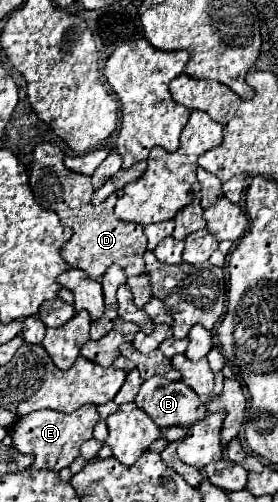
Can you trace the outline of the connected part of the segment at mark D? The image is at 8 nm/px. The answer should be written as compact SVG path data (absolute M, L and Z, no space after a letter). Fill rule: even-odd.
M41 143L33 151L33 163L29 171L29 187L37 203L45 209L55 211L61 217L61 223L73 229L73 237L61 249L63 259L71 267L83 269L95 281L101 281L101 275L105 275L107 267L111 263L117 263L127 275L127 285L135 295L135 305L143 307L145 303L149 303L149 297L153 297L149 277L145 277L147 271L145 271L143 255L147 251L147 239L143 227L137 223L125 223L115 217L113 207L117 199L123 195L121 191L113 193L101 205L91 205L91 197L93 197L91 177L67 171L67 167L63 165L63 157L65 155L59 147L51 143Z

